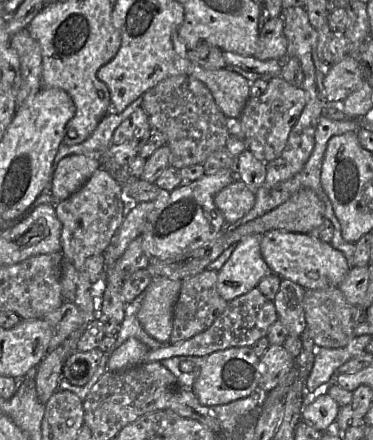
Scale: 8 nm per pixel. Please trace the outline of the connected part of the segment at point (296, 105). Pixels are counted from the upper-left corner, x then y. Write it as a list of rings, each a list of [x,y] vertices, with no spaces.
[[[280,76],[270,77],[266,91],[258,97],[250,97],[240,115],[247,148],[263,162],[278,158],[305,104],[306,93],[301,87],[291,85]]]

